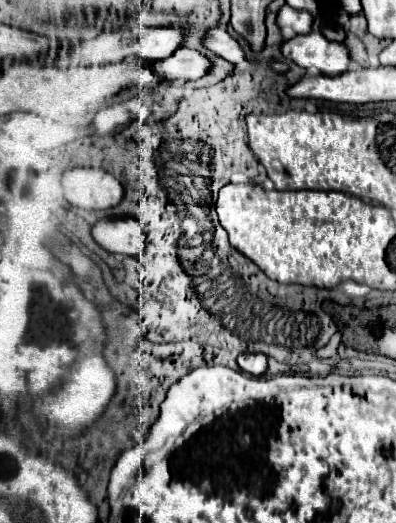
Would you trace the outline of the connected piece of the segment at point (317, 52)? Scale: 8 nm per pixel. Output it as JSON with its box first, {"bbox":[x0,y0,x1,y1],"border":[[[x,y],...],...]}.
{"bbox":[282,31,352,75],"border":[[[320,31],[286,39],[282,55],[304,69],[316,69],[322,75],[346,73],[352,63],[348,47],[338,41],[328,41]]]}

